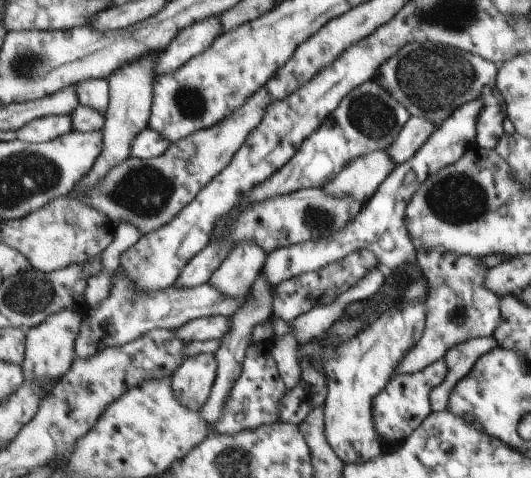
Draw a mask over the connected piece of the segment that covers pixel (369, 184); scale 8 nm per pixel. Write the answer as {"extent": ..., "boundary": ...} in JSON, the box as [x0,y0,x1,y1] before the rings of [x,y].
{"extent":[321,150,393,203],"boundary":[[[387,150],[373,151],[347,163],[335,178],[321,188],[337,198],[349,195],[365,203],[393,168]]]}

